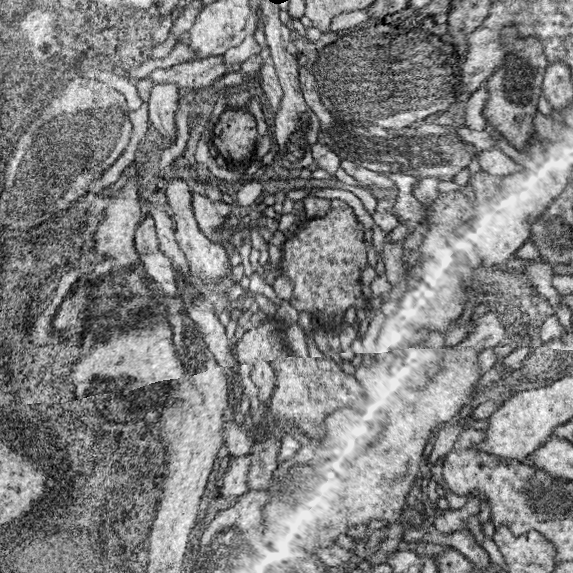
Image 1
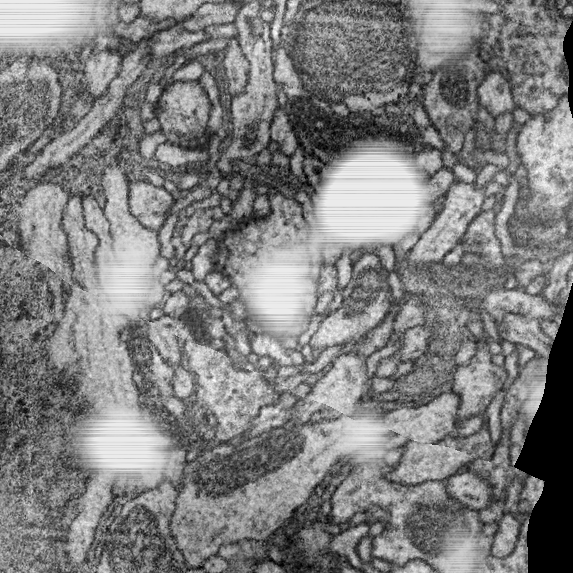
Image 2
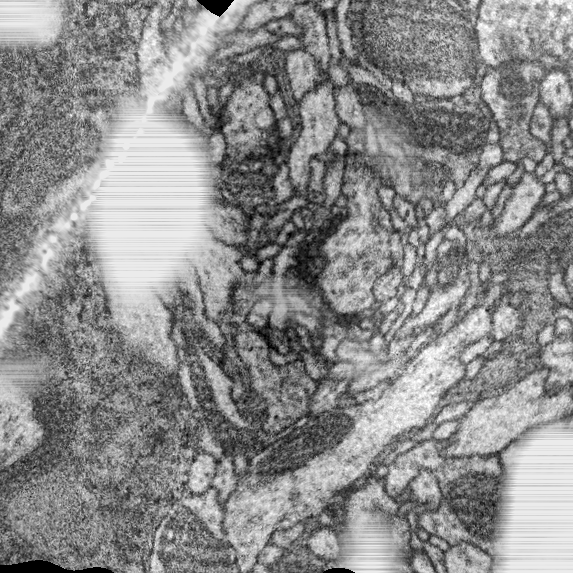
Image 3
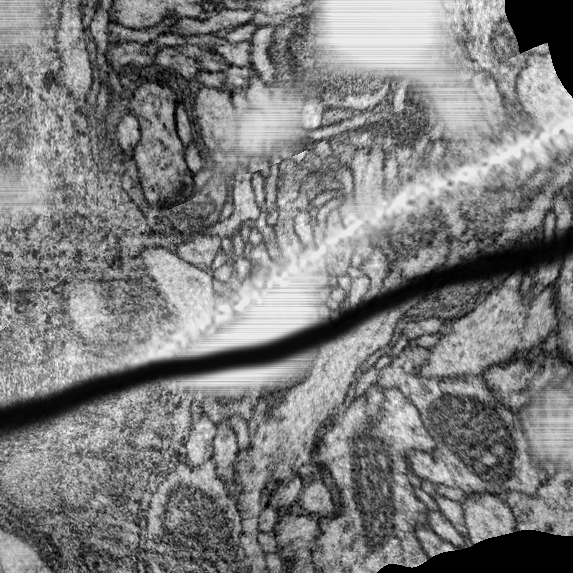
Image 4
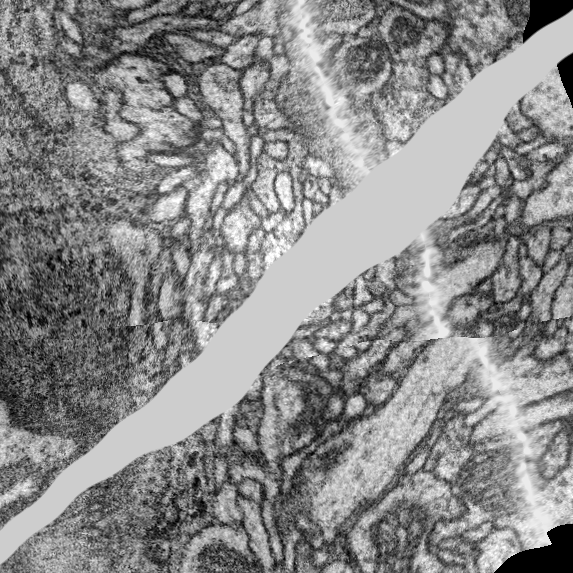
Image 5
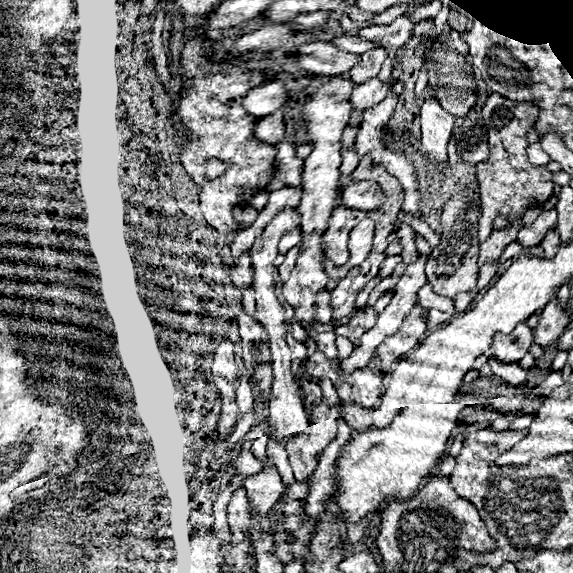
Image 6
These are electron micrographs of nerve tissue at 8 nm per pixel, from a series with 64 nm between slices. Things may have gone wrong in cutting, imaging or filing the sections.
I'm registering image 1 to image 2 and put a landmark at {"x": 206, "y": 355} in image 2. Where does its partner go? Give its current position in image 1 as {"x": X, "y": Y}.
{"x": 256, "y": 351}

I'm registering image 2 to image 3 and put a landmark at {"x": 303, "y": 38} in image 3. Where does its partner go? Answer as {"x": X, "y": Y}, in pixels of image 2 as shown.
{"x": 246, "y": 46}

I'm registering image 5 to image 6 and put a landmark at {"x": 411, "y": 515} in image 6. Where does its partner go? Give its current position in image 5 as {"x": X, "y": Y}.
{"x": 384, "y": 510}

